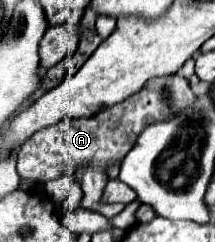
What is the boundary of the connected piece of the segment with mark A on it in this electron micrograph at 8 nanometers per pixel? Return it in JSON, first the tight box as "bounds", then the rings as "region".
{"bounds":[17,72,197,218],"region":[[[179,72],[171,76],[157,76],[151,78],[141,92],[129,96],[121,104],[115,104],[111,108],[105,108],[89,118],[63,118],[55,126],[47,126],[43,130],[37,130],[19,150],[17,156],[17,172],[25,180],[33,180],[39,184],[45,184],[49,180],[57,180],[63,176],[69,168],[75,168],[75,176],[83,190],[83,208],[97,210],[107,218],[117,216],[125,205],[101,204],[99,198],[103,194],[105,184],[109,182],[107,168],[109,166],[121,166],[125,156],[135,146],[139,134],[161,120],[173,118],[183,112],[183,108],[189,108],[197,96],[189,88],[187,78],[183,78]]]}

